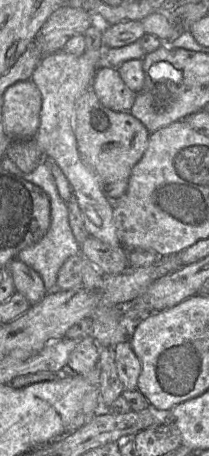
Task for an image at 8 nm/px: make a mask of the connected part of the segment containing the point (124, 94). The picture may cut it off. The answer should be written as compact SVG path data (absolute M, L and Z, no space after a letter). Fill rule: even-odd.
M99 67L91 87L105 107L130 113L137 93L126 86L116 68Z

